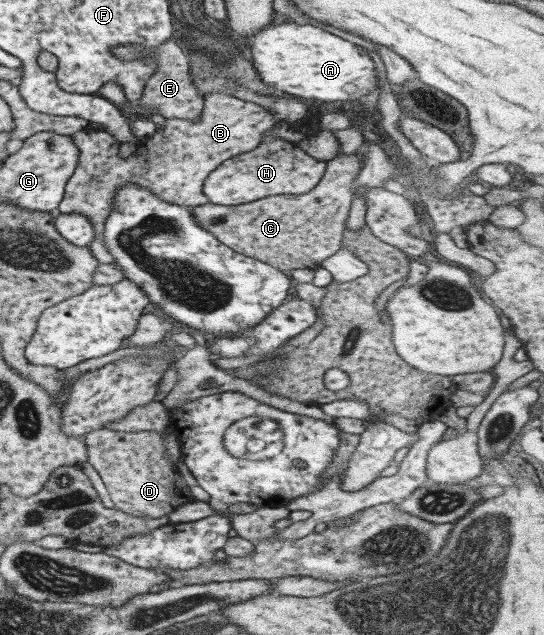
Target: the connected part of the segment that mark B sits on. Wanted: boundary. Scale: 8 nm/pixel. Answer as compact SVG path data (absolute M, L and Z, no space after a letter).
M210 93L203 96L202 112L197 118L197 122L191 122L183 119L164 119L161 129L155 129L155 132L146 140L137 146L137 150L130 156L121 158L117 156L117 147L119 145L115 138L104 130L93 131L77 131L73 135L69 135L72 143L78 149L78 160L76 168L72 171L71 177L64 185L64 192L61 201L58 205L59 213L80 213L90 219L92 228L94 229L94 238L90 244L92 256L98 264L110 264L113 262L111 255L107 253L102 240L103 222L107 217L108 211L112 206L112 199L116 189L123 184L135 184L142 188L147 188L152 194L159 196L162 200L180 206L197 207L205 205L208 202L207 197L203 195L202 183L210 171L213 171L222 161L245 153L246 151L254 150L267 131L271 131L273 136L281 139L286 139L291 142L296 142L299 149L302 149L307 155L319 161L326 162L333 159L340 151L340 143L332 136L330 131L322 134L302 138L301 132L293 128L292 123L277 124L271 113L265 111L261 106L253 102L235 98L229 93Z

